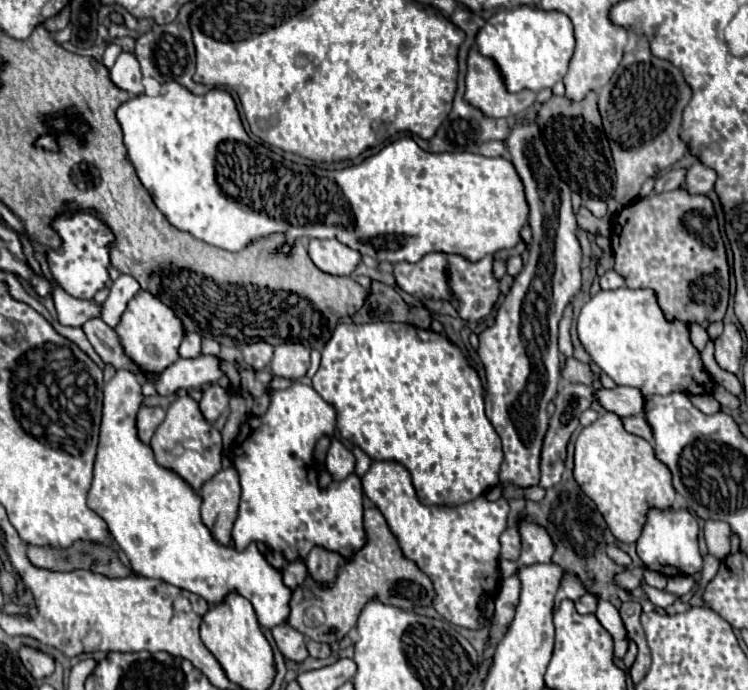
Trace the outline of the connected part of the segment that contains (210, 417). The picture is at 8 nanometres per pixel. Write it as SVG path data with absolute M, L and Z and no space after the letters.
M209 385L203 391L203 399L199 403L201 413L209 423L215 423L217 417L227 409L227 405L229 405L229 391L223 389L221 385Z

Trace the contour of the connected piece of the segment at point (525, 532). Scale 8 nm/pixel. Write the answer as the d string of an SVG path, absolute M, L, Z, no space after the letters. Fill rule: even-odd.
M521 519L519 535L521 535L521 557L517 561L500 560L500 571L517 571L527 563L549 563L551 561L555 545L543 525L531 519Z

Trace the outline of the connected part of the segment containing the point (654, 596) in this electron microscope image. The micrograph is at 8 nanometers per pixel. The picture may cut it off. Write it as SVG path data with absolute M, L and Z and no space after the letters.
M643 583L643 587L645 587L645 593L649 595L651 603L653 603L653 605L657 605L657 607L661 607L661 609L669 607L671 603L675 603L675 601L679 599L677 595L671 595L671 593L667 593L667 591L659 591L659 589L653 589L653 587L649 587L649 585L645 585L645 583Z

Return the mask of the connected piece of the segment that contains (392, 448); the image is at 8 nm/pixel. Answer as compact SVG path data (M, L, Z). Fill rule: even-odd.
M339 323L333 337L329 339L329 343L325 345L323 353L321 353L321 367L313 377L313 389L325 399L329 401L335 409L337 409L337 429L339 435L347 441L351 441L353 445L361 447L373 461L395 461L401 463L413 479L413 487L419 495L419 499L425 505L461 505L467 501L477 499L479 495L483 495L489 487L499 485L499 467L503 461L503 451L501 451L501 439L495 433L493 425L489 423L489 419L485 417L483 411L483 387L481 387L481 379L475 373L475 369L471 369L465 361L465 357L461 355L461 351L457 349L457 345L453 345L449 339L441 337L435 331L425 331L407 323Z

